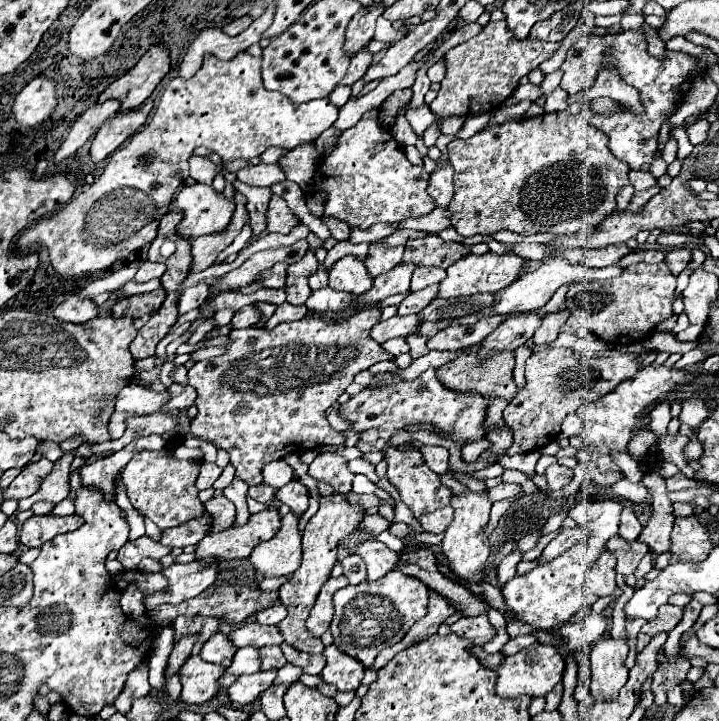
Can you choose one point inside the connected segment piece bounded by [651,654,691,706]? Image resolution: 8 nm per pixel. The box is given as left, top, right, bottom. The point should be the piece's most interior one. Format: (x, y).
(671, 672)

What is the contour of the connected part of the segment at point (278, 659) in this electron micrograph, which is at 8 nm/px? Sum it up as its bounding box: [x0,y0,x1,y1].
[259,646,287,668]

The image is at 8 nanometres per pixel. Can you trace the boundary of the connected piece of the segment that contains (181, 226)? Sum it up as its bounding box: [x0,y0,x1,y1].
[169,184,235,240]

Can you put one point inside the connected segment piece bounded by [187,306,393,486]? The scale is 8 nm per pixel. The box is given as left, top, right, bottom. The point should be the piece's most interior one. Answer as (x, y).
(266, 397)

